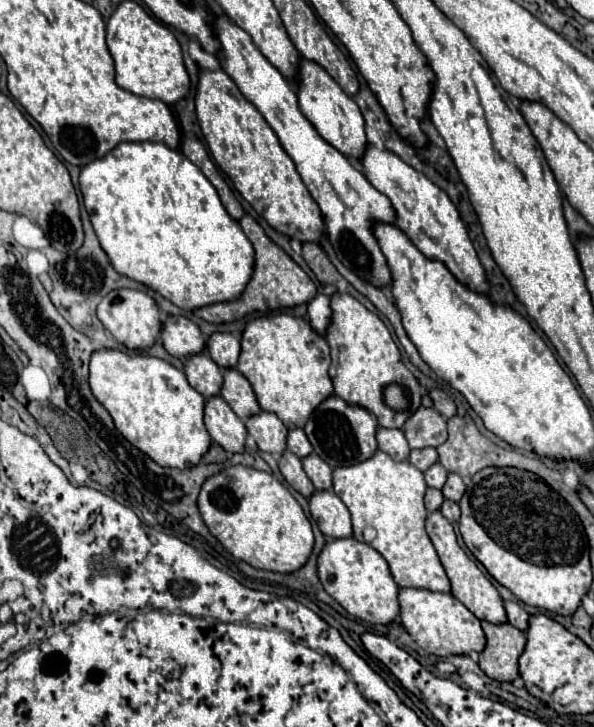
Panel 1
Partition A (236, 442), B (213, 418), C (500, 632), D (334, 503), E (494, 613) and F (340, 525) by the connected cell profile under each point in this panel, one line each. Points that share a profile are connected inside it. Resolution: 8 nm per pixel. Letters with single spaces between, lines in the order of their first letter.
A B
C
D F
E

